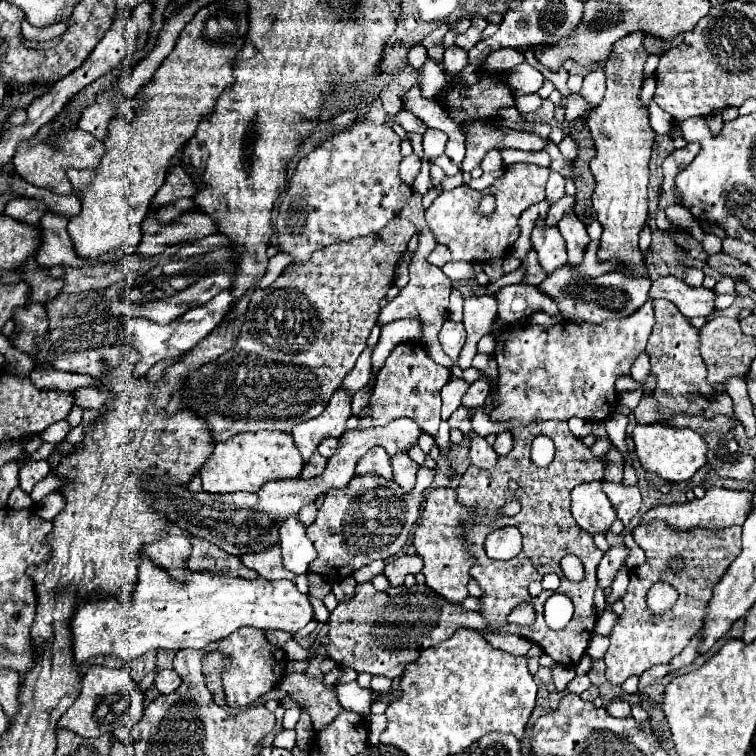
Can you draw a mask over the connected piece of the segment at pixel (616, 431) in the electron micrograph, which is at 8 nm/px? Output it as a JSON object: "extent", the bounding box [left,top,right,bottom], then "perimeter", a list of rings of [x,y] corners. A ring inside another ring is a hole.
{"extent":[605,410,628,460],"perimeter":[[[615,410],[610,414],[610,416],[605,420],[606,431],[615,446],[622,454],[624,454],[624,460],[626,460],[626,428],[628,425],[628,417],[621,414],[619,411]]]}

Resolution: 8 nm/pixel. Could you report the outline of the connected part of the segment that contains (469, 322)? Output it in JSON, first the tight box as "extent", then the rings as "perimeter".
{"extent":[457,296,498,370],"perimeter":[[[478,296],[478,298],[466,298],[464,300],[464,326],[466,326],[466,342],[459,353],[457,363],[462,370],[471,367],[473,349],[476,348],[478,338],[482,338],[486,332],[492,332],[492,324],[498,318],[494,296]]]}

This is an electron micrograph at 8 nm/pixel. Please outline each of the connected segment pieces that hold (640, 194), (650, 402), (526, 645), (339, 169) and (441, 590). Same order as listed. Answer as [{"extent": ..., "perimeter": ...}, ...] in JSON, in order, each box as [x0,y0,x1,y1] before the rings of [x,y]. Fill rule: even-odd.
[{"extent":[588,30,656,276],"perimeter":[[[636,30],[636,34],[628,34],[628,38],[620,38],[604,64],[606,70],[606,94],[604,100],[594,106],[588,114],[588,128],[594,140],[594,158],[590,160],[590,170],[596,180],[596,188],[592,194],[592,206],[598,222],[604,226],[600,238],[600,258],[618,258],[620,262],[628,262],[630,270],[626,274],[646,276],[640,250],[638,250],[638,234],[644,228],[648,218],[648,160],[654,144],[656,132],[650,128],[648,108],[640,100],[640,88],[644,80],[644,34]]]},{"extent":[634,300,736,424],"perimeter":[[[654,300],[654,316],[656,324],[652,328],[646,354],[650,358],[652,374],[656,376],[656,390],[648,396],[642,396],[640,404],[634,410],[636,422],[652,424],[660,418],[672,418],[672,414],[736,418],[734,404],[728,392],[718,392],[714,390],[714,386],[708,386],[708,372],[698,350],[698,330],[692,328],[688,318],[684,318],[680,310],[676,310],[676,306],[668,300]]]},{"extent":[484,634,532,654],"perimeter":[[[484,634],[484,638],[492,642],[494,648],[500,648],[510,654],[526,654],[532,646],[532,642],[516,634]]]},{"extent":[276,122,412,266],"perimeter":[[[358,122],[348,130],[342,130],[326,142],[318,144],[306,158],[298,162],[276,218],[278,248],[280,252],[292,256],[292,262],[288,266],[300,266],[300,262],[308,262],[308,258],[316,250],[322,250],[324,246],[330,246],[334,242],[378,232],[400,214],[400,210],[410,202],[412,196],[412,188],[404,186],[398,176],[398,166],[402,160],[400,142],[402,140],[398,138],[398,134],[386,124]]]},{"extent":[412,488,472,604],"perimeter":[[[436,488],[428,492],[424,514],[420,518],[420,524],[416,528],[416,534],[412,536],[412,544],[416,546],[416,552],[424,558],[424,576],[426,584],[436,590],[446,600],[460,604],[462,598],[468,596],[466,584],[468,584],[468,570],[472,566],[470,554],[464,550],[464,540],[460,536],[458,524],[466,520],[470,514],[464,506],[456,502],[454,488]]]}]

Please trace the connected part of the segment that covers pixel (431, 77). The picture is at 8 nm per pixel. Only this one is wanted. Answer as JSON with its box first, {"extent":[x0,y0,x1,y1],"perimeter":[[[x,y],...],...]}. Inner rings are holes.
{"extent":[418,56,446,98],"perimeter":[[[426,56],[424,66],[418,70],[418,84],[424,98],[434,98],[446,86],[446,72],[440,60]]]}

